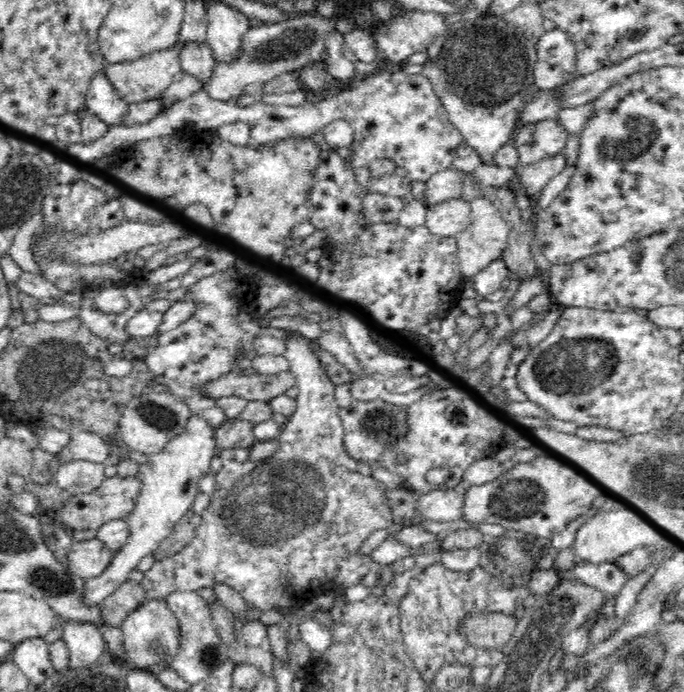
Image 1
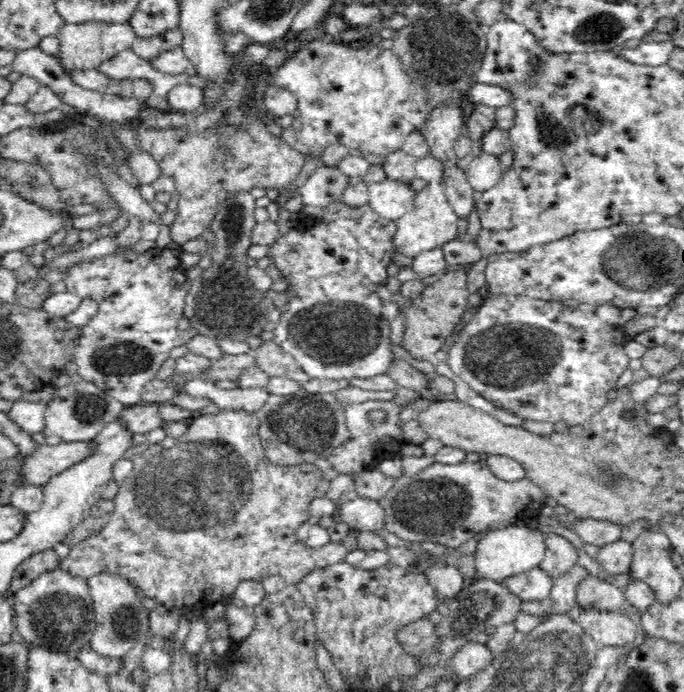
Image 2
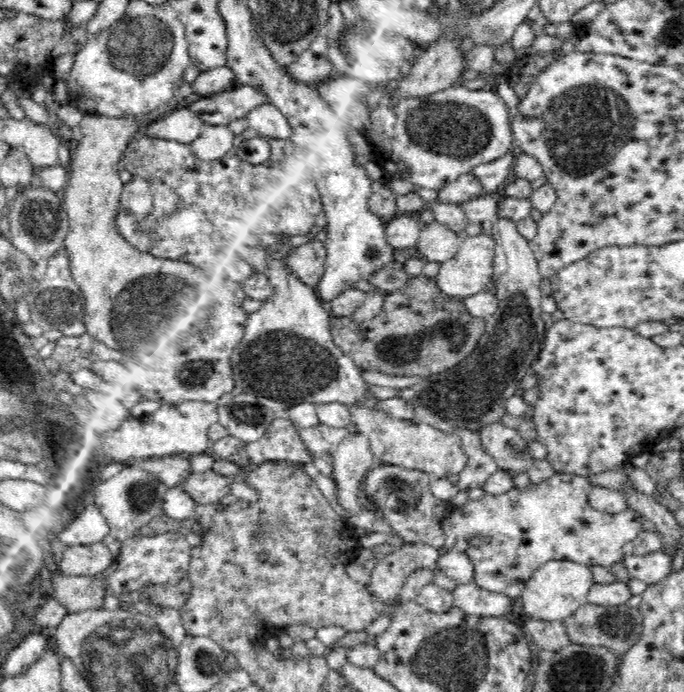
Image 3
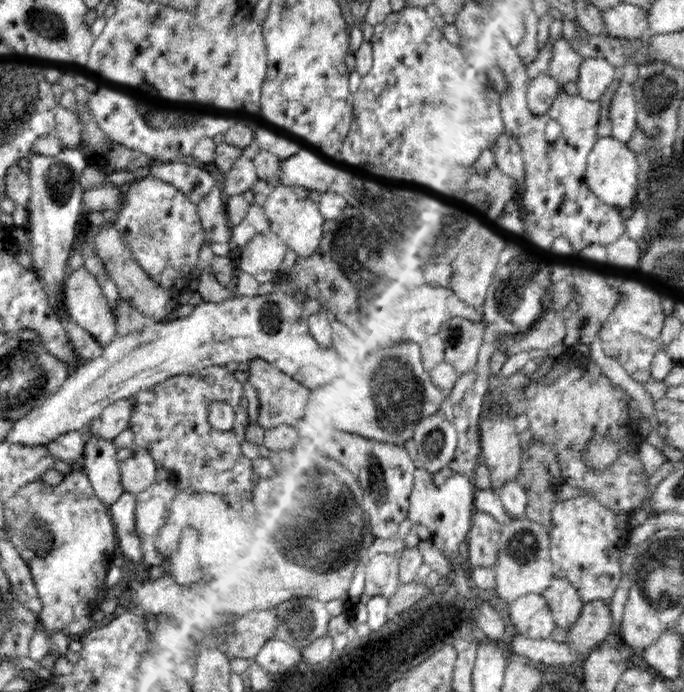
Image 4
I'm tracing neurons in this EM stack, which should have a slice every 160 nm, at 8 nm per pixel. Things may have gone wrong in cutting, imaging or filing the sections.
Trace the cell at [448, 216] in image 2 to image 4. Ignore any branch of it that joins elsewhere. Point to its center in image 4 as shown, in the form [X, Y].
[299, 221]

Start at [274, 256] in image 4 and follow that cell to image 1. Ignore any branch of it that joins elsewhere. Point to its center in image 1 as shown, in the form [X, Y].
[449, 219]

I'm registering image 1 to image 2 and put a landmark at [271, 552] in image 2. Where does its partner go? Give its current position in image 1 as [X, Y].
[362, 564]

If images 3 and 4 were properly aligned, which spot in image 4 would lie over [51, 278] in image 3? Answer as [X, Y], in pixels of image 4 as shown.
[269, 628]

